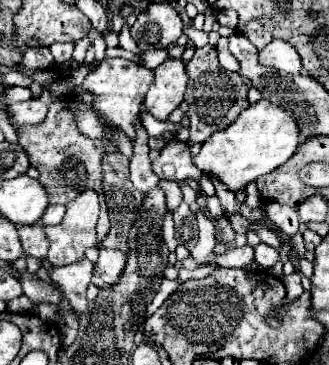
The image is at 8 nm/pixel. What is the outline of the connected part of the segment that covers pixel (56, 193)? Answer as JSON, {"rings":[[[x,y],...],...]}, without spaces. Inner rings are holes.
{"rings":[[[62,95],[50,106],[44,123],[39,126],[22,127],[17,130],[18,143],[26,149],[30,165],[40,171],[40,183],[48,187],[50,201],[66,205],[84,189],[102,191],[102,159],[106,153],[118,153],[118,147],[110,139],[90,139],[80,133],[76,125],[76,115],[68,109],[70,99]]]}

